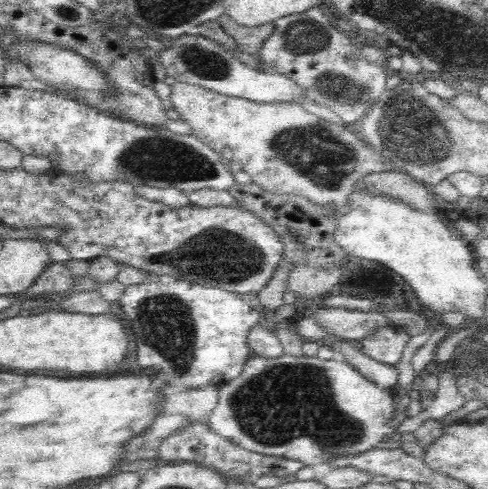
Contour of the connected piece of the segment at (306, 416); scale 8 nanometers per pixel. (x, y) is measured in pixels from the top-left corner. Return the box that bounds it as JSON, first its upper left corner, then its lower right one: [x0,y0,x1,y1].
[206,354,395,466]

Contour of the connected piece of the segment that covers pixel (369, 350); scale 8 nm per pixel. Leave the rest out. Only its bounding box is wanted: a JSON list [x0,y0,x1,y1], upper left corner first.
[358,324,410,365]

